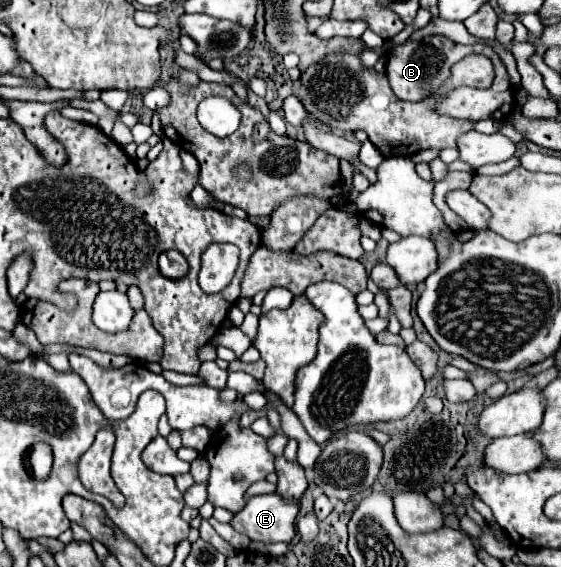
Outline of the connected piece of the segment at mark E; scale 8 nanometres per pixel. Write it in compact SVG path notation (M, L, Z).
M262 494L252 496L230 524L250 540L288 544L296 536L296 514L298 504L284 502L278 494Z

